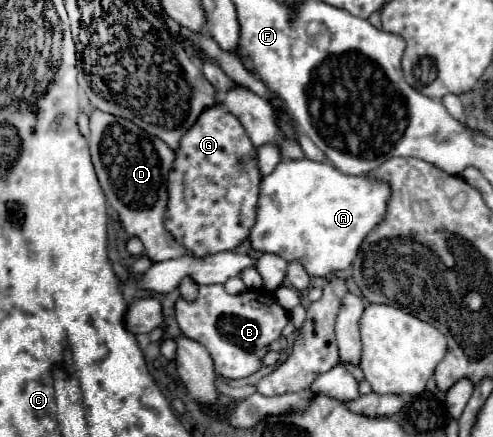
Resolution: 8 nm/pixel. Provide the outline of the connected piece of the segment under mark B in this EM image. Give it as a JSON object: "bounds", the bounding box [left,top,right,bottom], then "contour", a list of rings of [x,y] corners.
{"bounds":[175,284,289,378],"contour":[[[223,284],[199,286],[199,296],[193,302],[179,298],[175,310],[181,334],[207,348],[215,362],[215,372],[223,378],[245,378],[257,372],[267,346],[281,336],[281,330],[289,322],[287,310],[279,306],[273,292],[265,288],[231,296]]]}

